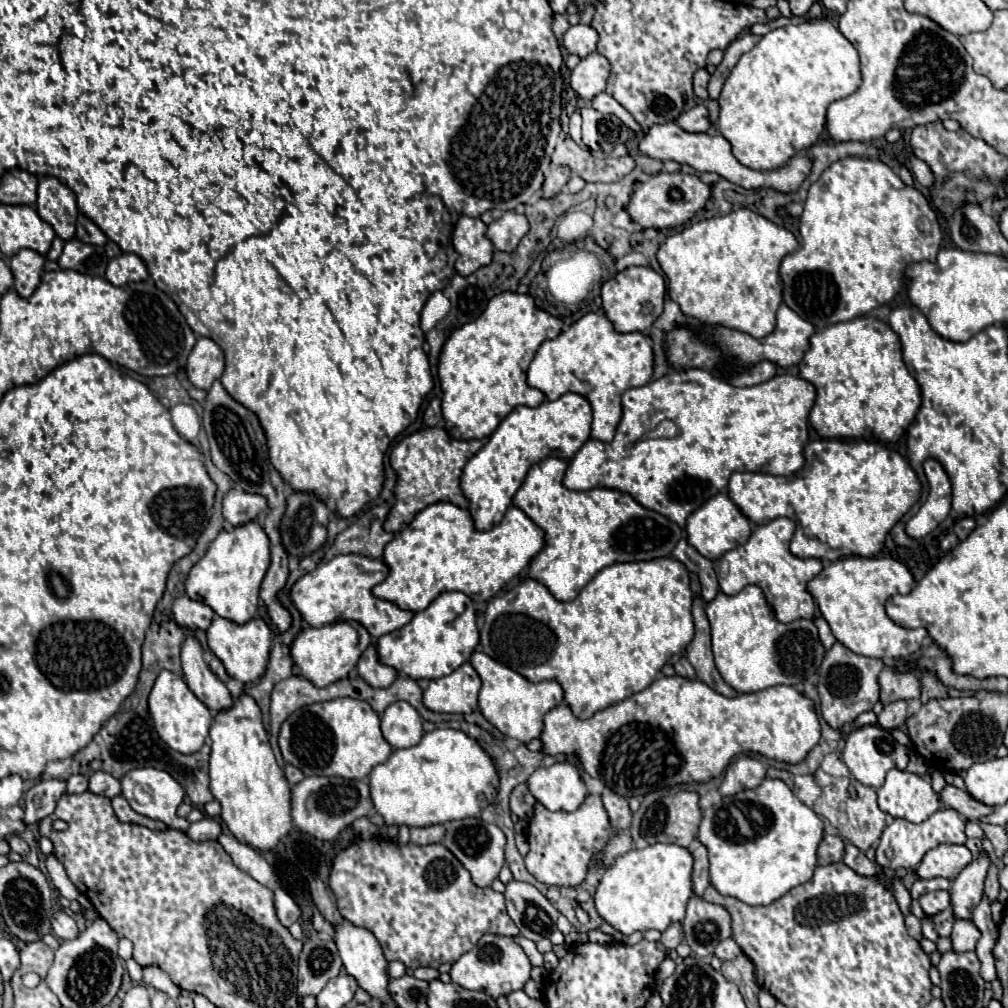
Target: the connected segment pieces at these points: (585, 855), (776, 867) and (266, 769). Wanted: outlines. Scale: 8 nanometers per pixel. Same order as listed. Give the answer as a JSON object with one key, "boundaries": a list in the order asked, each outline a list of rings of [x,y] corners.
{"boundaries":[[[[586,796],[582,806],[574,812],[550,812],[542,804],[536,804],[526,834],[530,844],[530,852],[524,856],[526,870],[550,886],[578,886],[586,878],[592,856],[604,848],[612,834],[614,828],[610,826],[600,796]]],[[[766,778],[756,790],[744,790],[736,796],[722,798],[718,806],[704,810],[698,828],[698,840],[708,848],[710,884],[720,894],[734,896],[750,906],[772,904],[794,886],[808,882],[818,864],[816,848],[822,840],[822,834],[824,834],[822,818],[806,804],[802,804],[782,780],[772,778]]],[[[240,694],[232,708],[218,712],[214,720],[214,726],[210,728],[210,790],[222,806],[220,818],[236,840],[262,854],[270,852],[288,836],[288,832],[292,832],[290,784],[276,764],[260,708],[250,696]]]]}

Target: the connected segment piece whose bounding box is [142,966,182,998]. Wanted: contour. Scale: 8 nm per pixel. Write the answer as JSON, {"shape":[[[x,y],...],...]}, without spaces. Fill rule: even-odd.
{"shape":[[[148,966],[144,968],[144,980],[142,980],[146,986],[154,986],[156,990],[160,992],[166,992],[168,996],[172,998],[178,998],[180,996],[180,988],[168,978],[168,974],[164,970],[160,970],[158,966]]]}

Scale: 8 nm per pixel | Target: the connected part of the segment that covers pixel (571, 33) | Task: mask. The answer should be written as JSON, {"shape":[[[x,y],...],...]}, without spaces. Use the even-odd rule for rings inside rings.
{"shape":[[[576,24],[570,26],[564,34],[564,46],[570,54],[578,54],[578,56],[588,56],[590,52],[596,50],[598,44],[598,32],[592,26],[586,24]]]}

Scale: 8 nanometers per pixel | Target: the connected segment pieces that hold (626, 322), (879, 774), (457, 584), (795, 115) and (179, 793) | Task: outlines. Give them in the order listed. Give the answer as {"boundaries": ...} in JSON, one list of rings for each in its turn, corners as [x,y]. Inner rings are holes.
{"boundaries":[[[[632,266],[632,268],[618,272],[616,276],[612,276],[610,280],[606,280],[602,284],[602,308],[604,308],[604,314],[608,316],[608,320],[614,324],[616,332],[620,332],[620,334],[642,332],[642,330],[650,328],[654,324],[654,320],[662,314],[664,294],[666,294],[666,284],[658,272],[654,272],[652,268],[644,268],[644,266]],[[644,300],[650,300],[654,304],[654,310],[648,316],[642,314]]],[[[862,726],[862,728],[852,730],[846,736],[846,748],[842,752],[842,760],[848,766],[850,774],[858,782],[862,782],[864,786],[870,786],[870,788],[880,788],[884,784],[884,776],[886,776],[888,770],[892,770],[892,768],[906,770],[908,748],[902,746],[902,744],[898,744],[892,738],[890,730],[884,730],[880,726]]],[[[450,502],[430,504],[428,508],[424,508],[424,512],[418,512],[414,516],[414,520],[412,520],[412,524],[408,524],[408,528],[404,528],[392,542],[386,544],[382,560],[388,566],[388,578],[384,582],[376,584],[372,588],[372,594],[396,604],[402,610],[408,610],[408,612],[420,612],[420,610],[428,608],[428,604],[440,592],[448,592],[448,590],[464,592],[472,602],[488,602],[490,598],[498,596],[510,584],[510,580],[520,576],[528,568],[530,560],[542,548],[544,548],[544,532],[520,508],[510,506],[500,524],[496,524],[488,532],[480,532],[470,522],[470,514],[466,510],[462,510]]],[[[828,20],[770,30],[726,78],[718,98],[718,130],[732,144],[732,154],[740,164],[760,172],[776,170],[818,140],[830,102],[850,96],[860,82],[856,48]]],[[[138,768],[132,772],[126,772],[120,780],[122,786],[122,796],[128,800],[134,812],[148,816],[152,820],[164,822],[168,828],[186,832],[188,830],[188,820],[178,818],[176,810],[184,800],[184,788],[164,770],[156,768]],[[136,784],[146,784],[152,788],[152,800],[150,804],[138,804],[132,796],[132,790]]]]}

